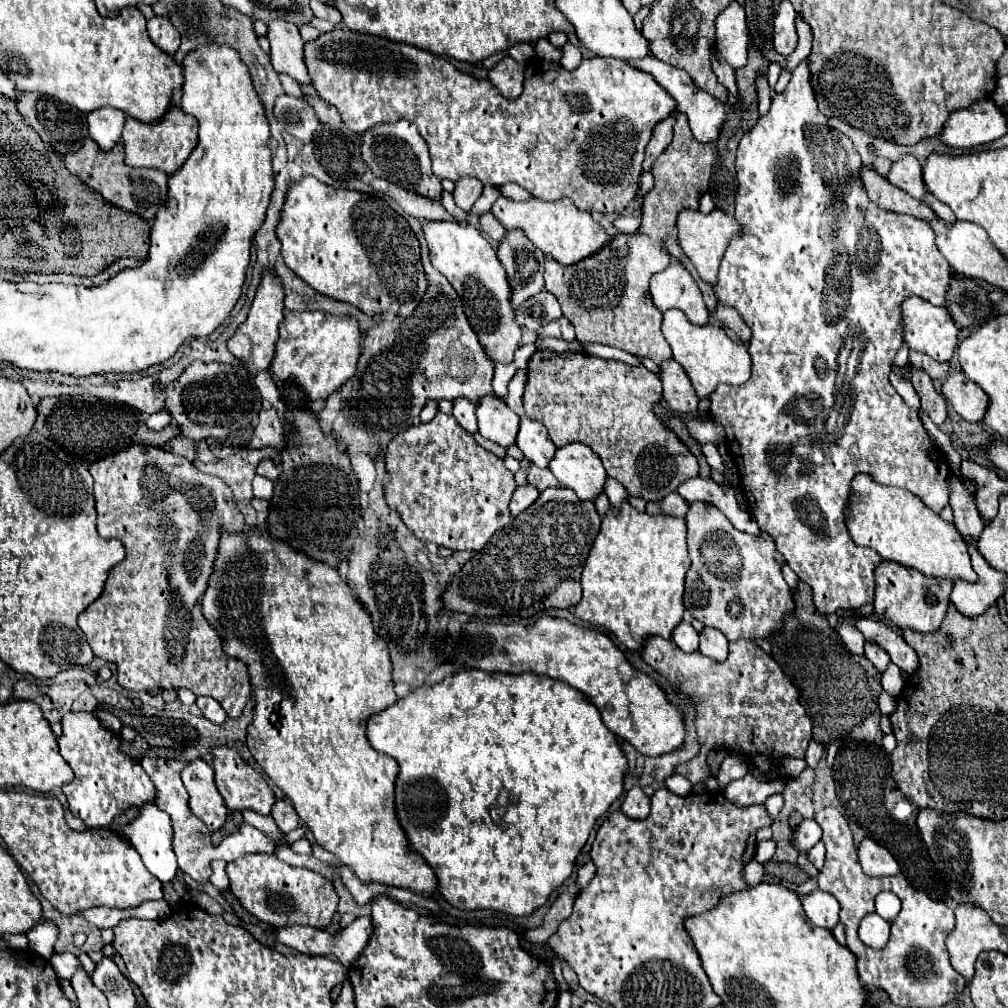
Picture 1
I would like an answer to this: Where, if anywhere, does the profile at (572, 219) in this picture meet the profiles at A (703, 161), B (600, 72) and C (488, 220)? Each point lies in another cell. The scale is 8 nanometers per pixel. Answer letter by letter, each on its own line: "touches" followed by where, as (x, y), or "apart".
A: touches (581, 259)
B: touches (561, 199)
C: touches (498, 220)

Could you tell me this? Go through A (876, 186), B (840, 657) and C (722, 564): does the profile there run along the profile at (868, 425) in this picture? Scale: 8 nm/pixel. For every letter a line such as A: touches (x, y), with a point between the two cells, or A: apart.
A: touches (881, 207)
B: touches (812, 598)
C: touches (775, 545)

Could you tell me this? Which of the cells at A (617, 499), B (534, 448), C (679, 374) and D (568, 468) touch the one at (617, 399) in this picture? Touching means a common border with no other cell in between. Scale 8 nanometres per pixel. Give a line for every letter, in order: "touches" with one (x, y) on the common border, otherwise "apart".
A: touches (620, 483)
B: touches (544, 427)
C: touches (661, 386)
D: touches (592, 449)

